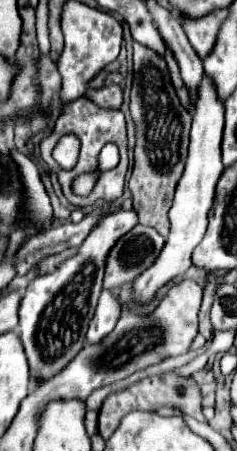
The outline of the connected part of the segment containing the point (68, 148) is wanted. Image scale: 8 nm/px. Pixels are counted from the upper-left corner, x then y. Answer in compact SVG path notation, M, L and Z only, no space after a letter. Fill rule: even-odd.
M65 135L53 151L55 161L63 169L71 169L77 163L77 155L79 155L79 139L75 135Z

